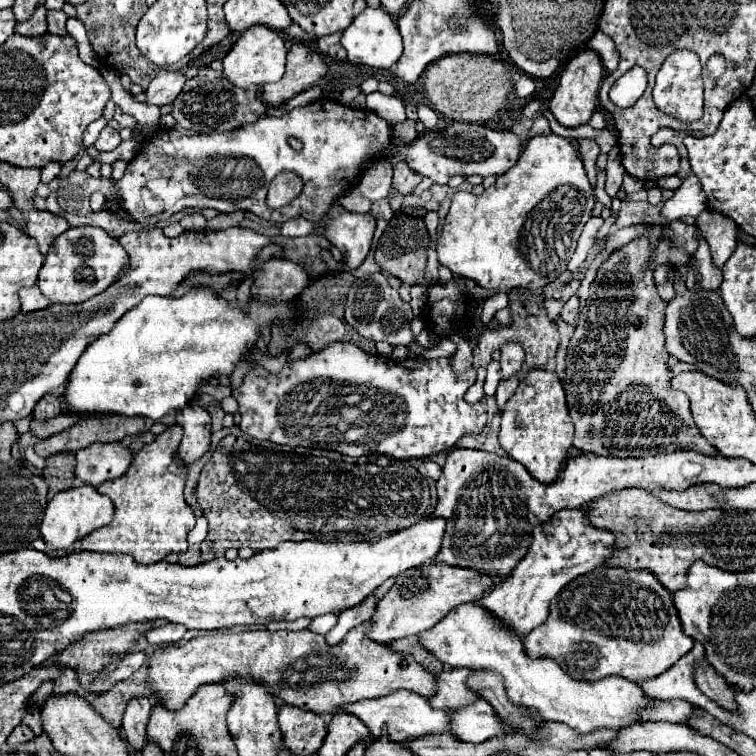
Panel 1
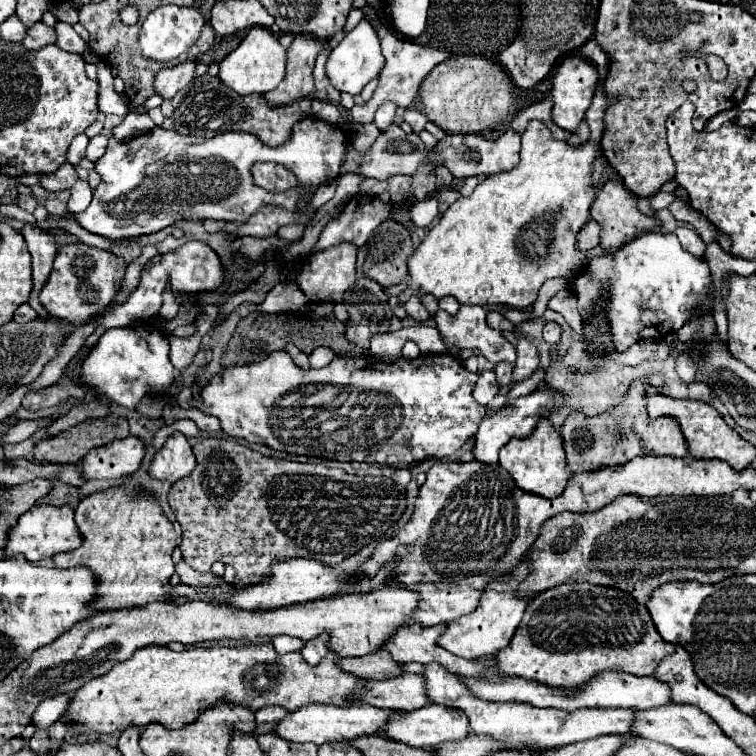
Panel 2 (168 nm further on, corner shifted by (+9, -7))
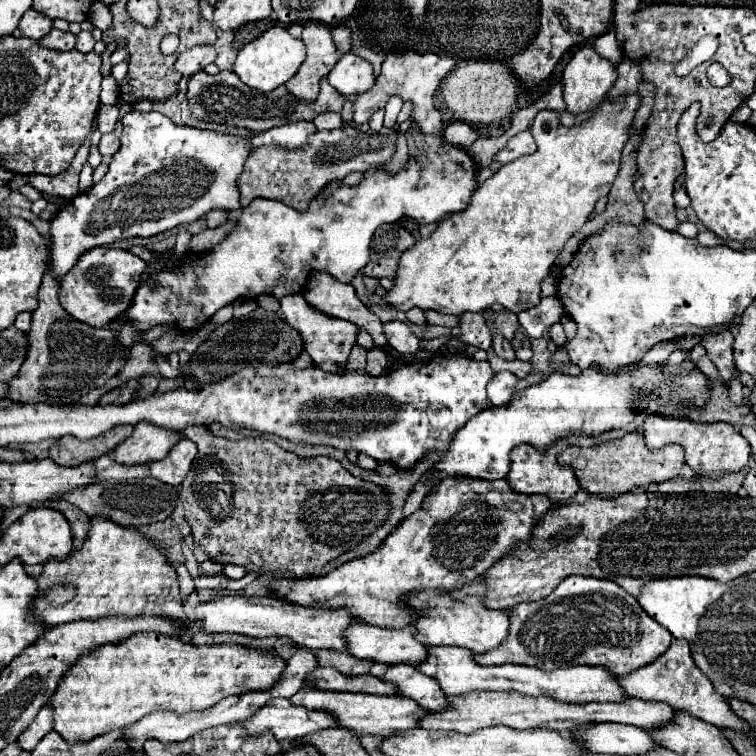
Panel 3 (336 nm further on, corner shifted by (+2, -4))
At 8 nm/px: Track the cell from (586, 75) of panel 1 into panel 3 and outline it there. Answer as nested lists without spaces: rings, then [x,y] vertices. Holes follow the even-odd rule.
[[[591,44],[581,46],[563,70],[563,98],[565,98],[567,110],[571,114],[581,114],[581,112],[595,110],[603,102],[603,98],[607,96],[607,92],[611,90],[615,80],[617,80],[615,64],[601,58]]]

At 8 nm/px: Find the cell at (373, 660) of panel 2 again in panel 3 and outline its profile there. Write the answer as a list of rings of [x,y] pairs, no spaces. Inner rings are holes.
[[[315,650],[313,652],[317,658],[319,666],[331,666],[337,672],[345,674],[345,676],[359,676],[369,672],[369,668],[373,666],[373,662],[369,660],[357,660],[353,656],[349,656],[347,652],[337,652],[337,650]]]

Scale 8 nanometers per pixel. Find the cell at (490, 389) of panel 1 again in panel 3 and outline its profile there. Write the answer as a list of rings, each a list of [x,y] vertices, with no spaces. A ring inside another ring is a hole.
[[[499,372],[493,376],[493,380],[487,384],[487,396],[491,404],[505,404],[513,390],[515,390],[517,378],[511,372]]]

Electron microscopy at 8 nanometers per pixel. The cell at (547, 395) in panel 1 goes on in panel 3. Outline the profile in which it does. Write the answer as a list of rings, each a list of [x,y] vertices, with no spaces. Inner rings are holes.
[[[521,444],[511,450],[509,458],[511,458],[511,468],[507,474],[507,482],[519,494],[543,494],[553,504],[563,504],[569,498],[573,498],[579,490],[579,482],[577,482],[575,474],[571,472],[571,468],[557,464],[557,448],[555,446],[547,452],[539,452],[533,446]]]

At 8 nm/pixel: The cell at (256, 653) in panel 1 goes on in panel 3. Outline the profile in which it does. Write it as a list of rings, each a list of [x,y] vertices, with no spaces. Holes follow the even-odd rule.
[[[135,632],[127,640],[103,644],[87,652],[65,672],[61,688],[49,700],[53,708],[53,730],[65,742],[75,744],[121,730],[151,712],[203,712],[227,696],[267,690],[279,680],[283,668],[285,660],[267,650],[233,644],[195,646],[181,642],[177,636]]]

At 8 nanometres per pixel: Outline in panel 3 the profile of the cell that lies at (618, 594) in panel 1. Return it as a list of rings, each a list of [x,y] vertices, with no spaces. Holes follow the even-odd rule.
[[[569,576],[547,598],[511,608],[509,622],[511,626],[507,638],[497,648],[485,654],[477,654],[475,656],[477,664],[485,666],[525,664],[541,670],[555,670],[569,666],[607,666],[615,674],[627,674],[659,658],[673,640],[669,630],[665,630],[651,616],[647,616],[647,612],[641,610],[639,602],[631,594],[621,590],[615,582],[585,576]]]

